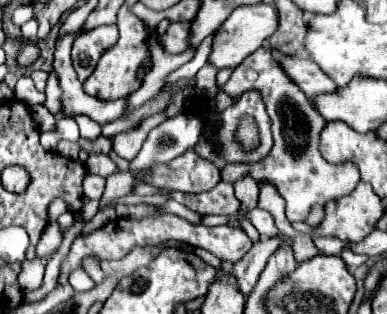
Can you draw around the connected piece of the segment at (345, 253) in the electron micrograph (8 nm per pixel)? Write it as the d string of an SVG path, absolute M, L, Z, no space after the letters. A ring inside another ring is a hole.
M344 248L342 250L342 254L340 254L340 258L346 262L346 266L352 270L352 268L356 268L356 266L360 266L362 262L366 262L364 260L364 256L360 256L360 254L356 254L356 252L352 252L350 248Z

